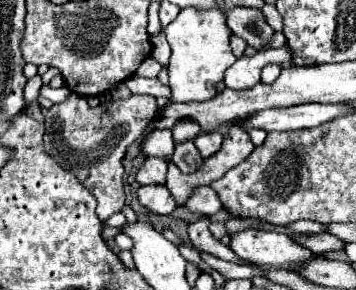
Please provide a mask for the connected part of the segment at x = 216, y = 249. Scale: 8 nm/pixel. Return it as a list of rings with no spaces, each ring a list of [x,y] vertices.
[[[202,217],[202,219],[198,219],[196,223],[192,223],[188,227],[188,235],[190,235],[190,241],[192,241],[194,249],[206,251],[206,253],[212,253],[212,255],[216,255],[216,257],[220,257],[224,261],[234,261],[234,263],[240,263],[242,265],[244,261],[240,257],[236,257],[228,249],[228,245],[222,245],[218,239],[212,237],[208,225],[210,225],[210,219],[208,217]]]

